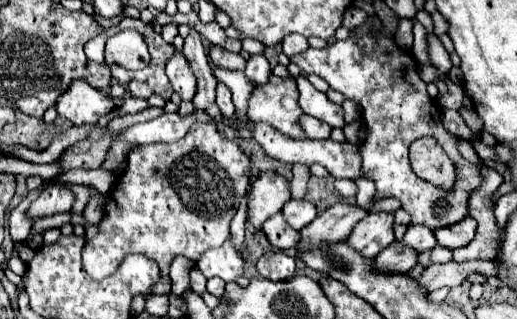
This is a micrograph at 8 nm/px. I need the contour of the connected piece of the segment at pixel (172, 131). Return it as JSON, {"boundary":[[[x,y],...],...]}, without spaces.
{"boundary":[[[194,111],[188,117],[180,117],[178,113],[164,113],[152,121],[138,123],[130,129],[124,129],[124,133],[118,133],[116,139],[122,139],[124,143],[132,143],[132,145],[156,143],[156,141],[172,143],[182,139],[194,121],[214,121],[214,119],[210,119],[202,111]]]}

